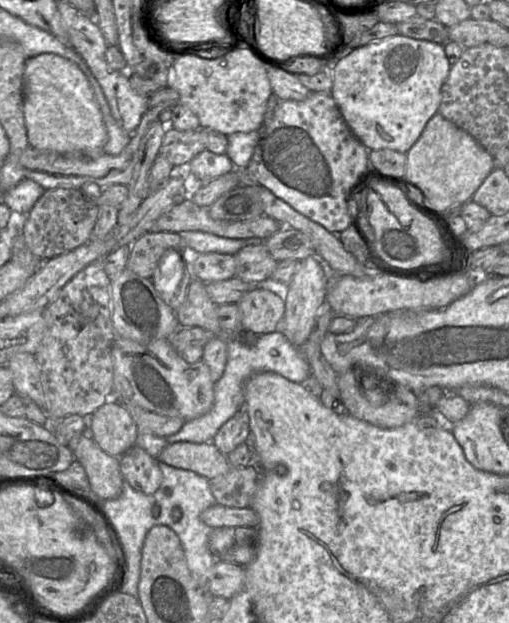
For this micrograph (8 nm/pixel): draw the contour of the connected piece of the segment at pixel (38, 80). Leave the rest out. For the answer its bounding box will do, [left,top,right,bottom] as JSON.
[23,53,107,154]

